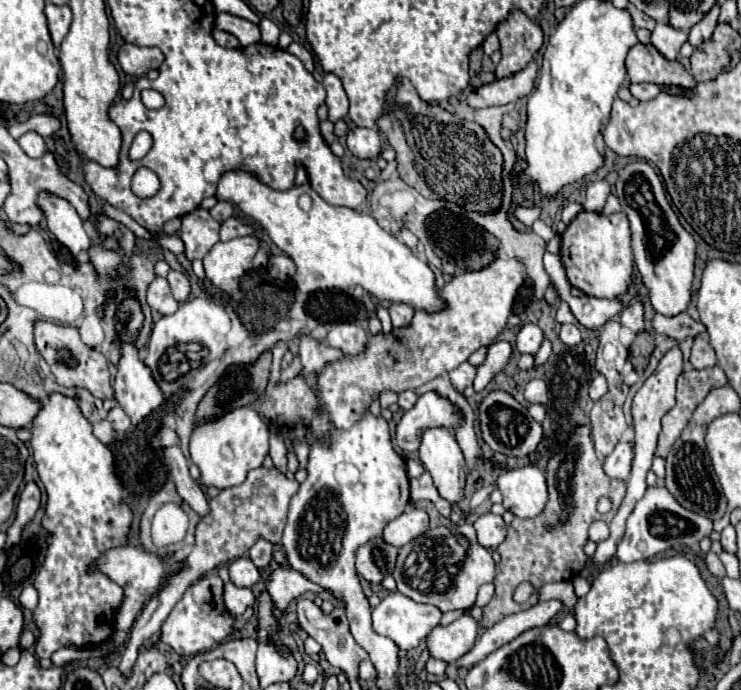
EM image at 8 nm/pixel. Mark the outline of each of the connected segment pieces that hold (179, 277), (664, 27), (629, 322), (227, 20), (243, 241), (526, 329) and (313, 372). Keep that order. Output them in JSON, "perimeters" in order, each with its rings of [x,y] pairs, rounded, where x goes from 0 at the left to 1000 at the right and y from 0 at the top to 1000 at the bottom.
{"perimeters":[[[[231,390],[228,399],[225,399],[225,407],[228,407],[228,413],[231,413],[233,430],[236,430],[242,439],[247,439],[247,436],[255,433],[255,428],[258,428],[258,413],[255,413],[255,404],[252,404],[247,396]]],[[[887,33],[887,39],[879,48],[879,65],[903,88],[911,88],[916,83],[919,65],[927,59],[930,48],[908,42],[900,33]]],[[[852,436],[849,445],[843,445],[835,457],[835,468],[852,477],[857,486],[865,480],[873,480],[870,462],[868,462],[868,442],[862,436]]],[[[293,19],[290,22],[290,39],[317,51],[325,59],[328,68],[352,59],[352,48],[350,48],[347,36],[341,36],[341,33],[331,30],[331,28],[323,28],[323,25],[312,22],[312,19]]],[[[320,343],[306,352],[293,352],[277,372],[277,401],[309,428],[314,436],[328,439],[333,428],[325,416],[325,401],[339,390],[339,378],[350,364],[350,349],[344,343]]],[[[706,471],[698,486],[698,506],[703,512],[722,514],[725,506],[730,503],[730,494],[733,494],[733,480],[725,471]]],[[[406,488],[404,500],[404,517],[406,517],[406,543],[412,555],[425,564],[428,561],[428,546],[436,538],[436,532],[463,520],[463,512],[457,506],[447,506],[441,500],[433,500],[430,494],[420,488]]]]}

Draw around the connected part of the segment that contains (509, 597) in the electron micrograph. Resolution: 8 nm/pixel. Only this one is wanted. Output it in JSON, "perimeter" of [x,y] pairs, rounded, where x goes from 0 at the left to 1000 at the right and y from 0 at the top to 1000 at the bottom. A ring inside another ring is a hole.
{"perimeter":[[[779,619],[779,625],[771,630],[765,648],[754,659],[744,662],[744,668],[738,674],[738,706],[741,706],[741,723],[735,729],[735,738],[722,752],[695,749],[684,767],[682,784],[671,793],[676,813],[671,819],[671,833],[665,842],[668,862],[660,871],[660,877],[652,883],[652,897],[646,900],[652,909],[663,909],[665,903],[676,900],[679,894],[722,877],[725,857],[735,845],[768,842],[773,833],[779,833],[787,825],[787,819],[792,816],[787,790],[792,787],[795,761],[806,752],[825,755],[830,741],[835,738],[843,709],[846,709],[843,697],[825,694],[822,688],[816,688],[811,668],[803,659],[795,619]],[[814,717],[827,723],[827,738],[819,746],[811,746],[803,738],[806,723]],[[706,842],[714,842],[719,848],[722,859],[709,874],[695,874],[692,857]]]}

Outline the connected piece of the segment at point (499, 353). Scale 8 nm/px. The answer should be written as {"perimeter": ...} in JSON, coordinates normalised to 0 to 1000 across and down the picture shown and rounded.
{"perimeter":[[[671,494],[671,497],[665,497],[665,500],[657,506],[657,520],[655,520],[655,526],[652,526],[649,532],[644,532],[644,546],[641,546],[641,552],[638,552],[638,564],[641,564],[644,570],[649,570],[649,567],[657,561],[657,555],[663,552],[663,546],[682,532],[682,526],[687,523],[687,517],[690,517],[690,500],[687,500],[684,494]]]}

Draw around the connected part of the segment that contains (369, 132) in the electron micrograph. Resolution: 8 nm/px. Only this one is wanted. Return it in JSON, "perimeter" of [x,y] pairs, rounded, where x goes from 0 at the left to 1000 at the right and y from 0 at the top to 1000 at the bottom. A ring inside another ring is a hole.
{"perimeter":[[[479,184],[468,193],[468,213],[484,230],[506,230],[514,222],[514,204],[506,187]]]}

